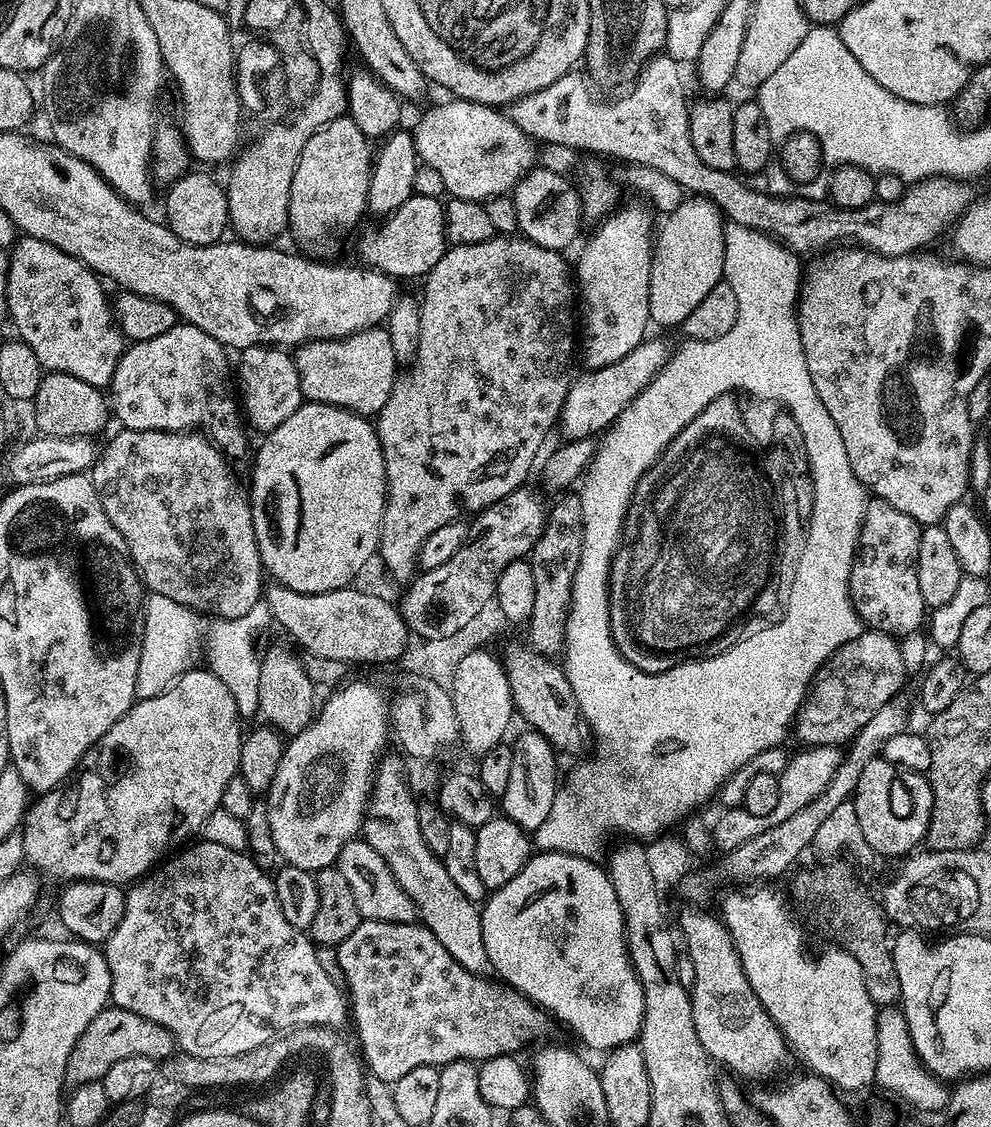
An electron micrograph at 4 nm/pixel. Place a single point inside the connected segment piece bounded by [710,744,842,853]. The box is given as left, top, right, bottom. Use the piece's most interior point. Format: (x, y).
(805, 777)

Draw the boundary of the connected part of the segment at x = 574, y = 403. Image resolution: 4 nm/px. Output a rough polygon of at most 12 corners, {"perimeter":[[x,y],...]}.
{"perimeter":[[666,341],[577,375],[560,411],[563,439],[611,428],[663,370]]}

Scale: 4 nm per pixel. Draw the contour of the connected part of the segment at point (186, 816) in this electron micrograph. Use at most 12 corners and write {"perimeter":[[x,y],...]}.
{"perimeter":[[234,694],[137,699],[37,795],[25,861],[128,886],[220,808]]}

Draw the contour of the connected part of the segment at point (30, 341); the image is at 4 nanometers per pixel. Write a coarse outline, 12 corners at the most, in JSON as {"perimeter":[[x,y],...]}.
{"perimeter":[[21,235],[11,327],[41,368],[104,390],[126,347],[101,277]]}

